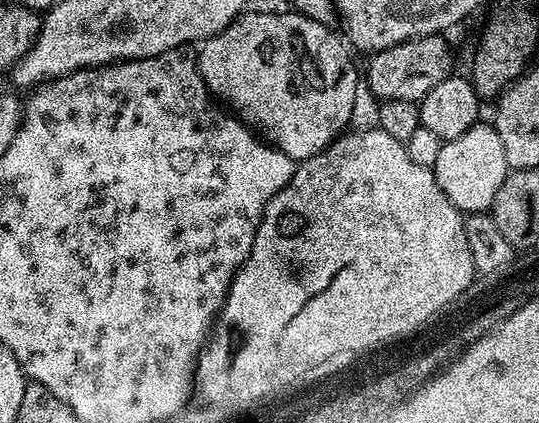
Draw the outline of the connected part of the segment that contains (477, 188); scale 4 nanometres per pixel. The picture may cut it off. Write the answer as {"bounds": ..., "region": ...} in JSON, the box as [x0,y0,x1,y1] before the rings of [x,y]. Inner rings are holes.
{"bounds":[432,124,508,214],"region":[[[493,124],[473,125],[464,131],[464,135],[456,135],[456,139],[444,141],[440,153],[436,155],[432,172],[440,191],[444,191],[444,195],[448,195],[451,203],[463,214],[489,211],[492,199],[496,199],[496,191],[500,191],[500,183],[504,183],[508,172],[504,145],[500,143],[500,135]]]}

